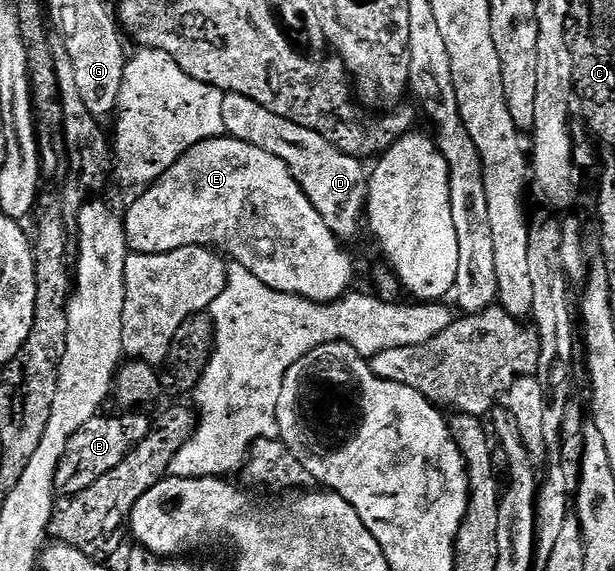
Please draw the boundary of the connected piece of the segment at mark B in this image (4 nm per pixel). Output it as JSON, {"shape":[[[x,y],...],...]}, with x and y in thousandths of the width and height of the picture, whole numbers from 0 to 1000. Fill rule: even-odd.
{"shape":[[[236,723],[171,725],[151,727],[148,737],[137,741],[122,758],[122,765],[115,765],[109,793],[102,793],[102,807],[93,823],[89,853],[94,862],[106,867],[135,863],[141,849],[154,849],[154,842],[161,842],[167,828],[180,828],[180,821],[187,821],[187,814],[193,814],[200,800],[207,800],[207,793],[213,793],[213,786],[226,772],[233,772],[233,765],[239,765],[246,734]]]}

